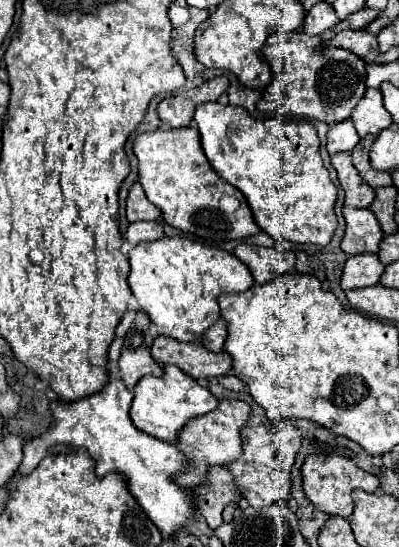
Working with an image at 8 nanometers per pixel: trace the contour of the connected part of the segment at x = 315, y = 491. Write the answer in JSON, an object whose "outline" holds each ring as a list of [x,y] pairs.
{"outline":[[[309,456],[309,458],[305,458],[305,462],[301,466],[301,476],[303,476],[303,492],[313,502],[315,508],[319,508],[331,516],[343,514],[343,518],[351,516],[351,512],[353,512],[351,492],[355,488],[361,488],[365,492],[375,492],[379,486],[379,480],[375,476],[357,468],[355,462],[345,456]]]}

